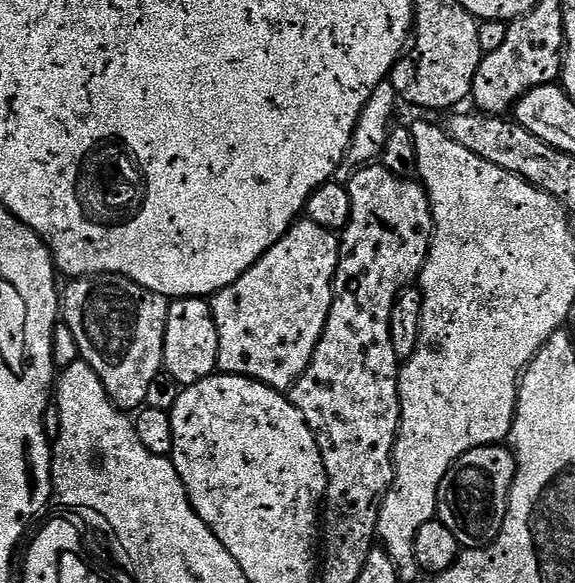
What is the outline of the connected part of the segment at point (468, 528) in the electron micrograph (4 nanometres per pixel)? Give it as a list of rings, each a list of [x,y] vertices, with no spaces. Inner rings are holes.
[[[487,444],[462,454],[442,478],[436,499],[436,515],[458,538],[461,549],[487,548],[498,538],[508,513],[508,499],[516,480],[516,454],[511,447]]]

